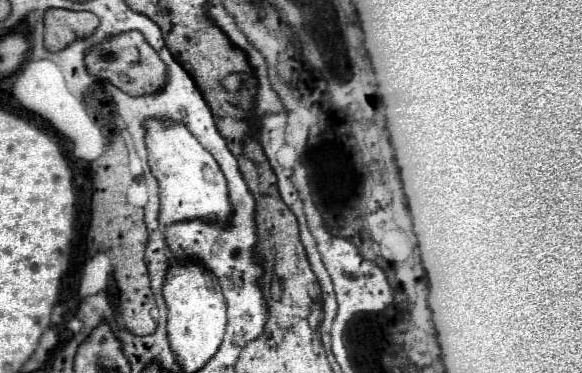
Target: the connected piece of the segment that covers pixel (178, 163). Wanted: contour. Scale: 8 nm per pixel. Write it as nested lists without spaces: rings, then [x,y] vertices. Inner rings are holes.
[[[145,121],[149,167],[161,187],[159,223],[171,225],[177,221],[207,221],[213,225],[229,225],[233,205],[227,193],[227,179],[215,157],[187,131],[185,125],[173,121]]]

